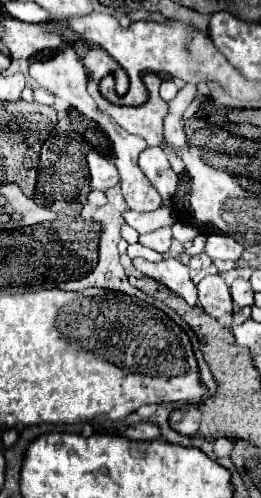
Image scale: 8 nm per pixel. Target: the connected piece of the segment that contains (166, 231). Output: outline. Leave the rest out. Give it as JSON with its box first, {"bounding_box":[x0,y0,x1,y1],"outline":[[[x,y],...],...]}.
{"bounding_box":[139,227,172,253],"outline":[[[161,227],[161,229],[155,229],[147,235],[141,235],[139,237],[139,243],[153,249],[153,251],[159,251],[159,253],[167,253],[169,245],[171,245],[172,229],[171,227]]]}

